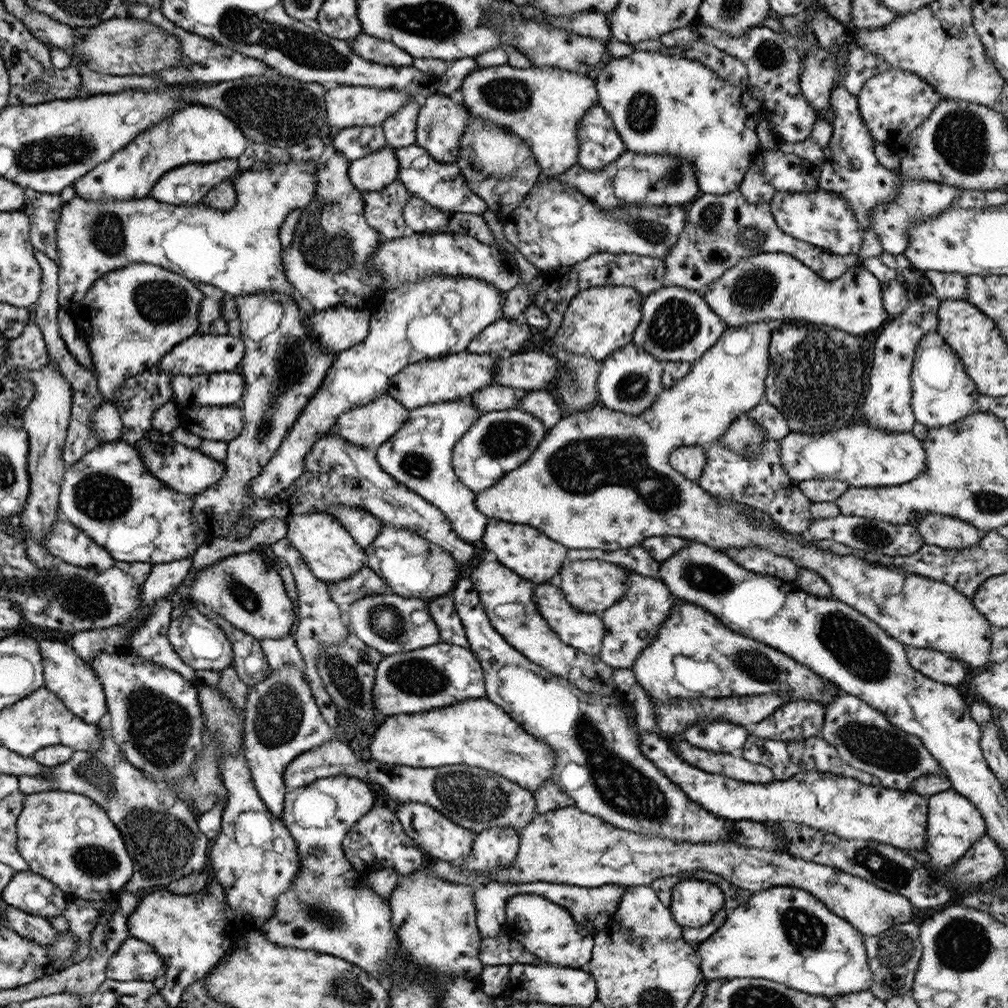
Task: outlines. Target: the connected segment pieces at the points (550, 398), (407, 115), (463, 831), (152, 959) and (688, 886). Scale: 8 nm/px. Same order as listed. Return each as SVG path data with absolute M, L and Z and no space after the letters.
M551 391L523 392L515 408L537 418L546 430L550 430L564 416L559 400Z
M413 98L381 121L385 142L393 149L415 145L416 116L420 104Z
M399 801L394 814L399 819L405 835L409 836L414 845L417 848L422 848L439 861L456 863L470 856L476 834L471 829L453 823L451 819L441 815L439 811L431 808L428 804Z
M131 936L123 940L123 944L117 948L107 964L106 979L116 982L153 982L166 971L162 957L147 943Z
M688 879L673 885L671 888L671 903L668 908L673 921L680 927L701 928L705 924L709 924L709 920L719 911L724 909L724 897L719 888L715 884L709 882Z

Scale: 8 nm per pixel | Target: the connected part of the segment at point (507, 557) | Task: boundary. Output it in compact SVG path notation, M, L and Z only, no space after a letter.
M488 519L479 541L493 560L515 572L517 576L535 586L549 581L566 560L567 547L553 542L543 532L526 524L513 524L503 520Z

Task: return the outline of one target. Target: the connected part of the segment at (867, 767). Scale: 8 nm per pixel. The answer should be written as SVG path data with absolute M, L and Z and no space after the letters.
M839 694L837 699L833 699L833 701L823 707L824 713L820 737L823 738L829 746L835 748L837 754L839 754L839 758L841 758L847 766L873 775L880 780L880 784L885 788L894 788L904 791L911 790L909 785L911 785L913 779L939 771L936 760L927 752L927 749L921 744L919 739L893 726L881 711L865 704L861 699L853 695Z

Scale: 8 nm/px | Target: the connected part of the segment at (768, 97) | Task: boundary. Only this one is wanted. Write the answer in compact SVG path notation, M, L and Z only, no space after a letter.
M695 17L690 24L673 29L668 33L661 33L658 38L662 46L668 50L671 47L686 46L693 39L709 43L725 54L739 59L745 65L747 84L761 90L764 107L768 110L769 122L782 142L790 147L792 143L801 142L810 135L811 125L815 121L815 110L809 106L809 102L803 98L800 92L798 82L802 67L799 55L797 55L795 47L786 41L783 35L759 25L733 37L719 32Z

